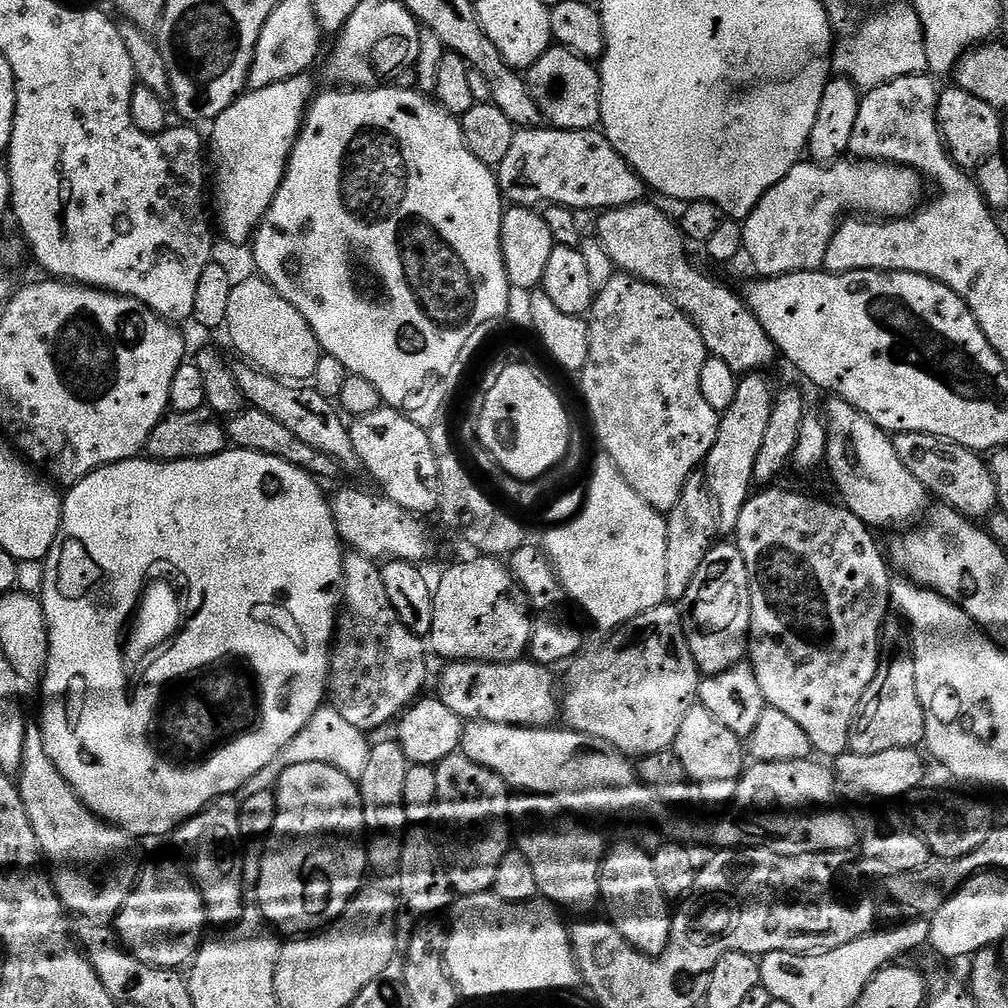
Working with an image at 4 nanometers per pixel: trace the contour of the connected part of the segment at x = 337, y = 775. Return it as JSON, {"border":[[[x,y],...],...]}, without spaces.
{"border":[[[307,762],[286,770],[274,791],[278,798],[278,818],[274,818],[274,830],[266,840],[262,874],[254,890],[255,903],[273,929],[289,932],[287,935],[292,938],[315,934],[340,919],[365,883],[364,872],[369,871],[368,849],[362,839],[365,830],[360,790],[357,781],[334,766]]]}

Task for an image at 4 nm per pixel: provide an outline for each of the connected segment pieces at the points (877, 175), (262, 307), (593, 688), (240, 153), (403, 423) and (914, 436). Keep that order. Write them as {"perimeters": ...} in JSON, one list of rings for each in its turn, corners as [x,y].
{"perimeters":[[[[841,158],[835,160],[833,164],[815,162],[795,164],[790,174],[786,174],[786,178],[782,178],[782,182],[778,182],[778,186],[769,190],[762,198],[762,202],[754,206],[752,213],[743,217],[744,252],[752,259],[753,266],[761,272],[757,273],[764,278],[823,269],[826,250],[841,220],[849,214],[867,214],[872,218],[911,216],[921,207],[925,199],[924,184],[926,185],[925,177],[915,168],[883,160]]],[[[263,278],[233,283],[230,306],[226,310],[226,333],[243,359],[262,372],[285,382],[308,382],[318,366],[322,349],[314,330],[274,286]]],[[[672,602],[654,606],[654,610],[646,610],[616,629],[609,640],[612,641],[605,648],[585,651],[567,665],[568,673],[562,676],[563,723],[573,732],[590,734],[594,738],[602,738],[602,742],[610,742],[610,746],[629,758],[669,751],[675,745],[686,714],[690,714],[697,703],[702,679],[694,654],[690,654],[681,609]]],[[[305,74],[302,76],[295,76],[286,82],[278,82],[274,86],[266,86],[265,88],[253,88],[245,91],[243,96],[240,96],[233,104],[226,110],[222,110],[219,118],[211,121],[210,128],[212,128],[212,140],[210,136],[210,164],[216,167],[216,212],[214,208],[214,220],[218,225],[218,232],[225,236],[232,244],[247,245],[249,241],[255,237],[257,228],[260,223],[264,221],[264,215],[270,210],[270,206],[274,202],[274,194],[278,194],[278,190],[284,181],[284,171],[288,168],[288,159],[296,145],[296,139],[300,136],[300,127],[304,125],[304,117],[308,111],[308,105],[314,99],[314,91],[312,92],[311,75]]],[[[381,406],[376,412],[357,416],[351,421],[350,431],[354,450],[363,471],[368,471],[380,483],[379,491],[408,512],[435,513],[440,507],[441,473],[439,462],[431,448],[429,433],[419,428],[403,412]]],[[[925,432],[895,433],[892,445],[894,450],[898,450],[898,458],[902,458],[902,466],[906,466],[906,470],[910,470],[910,474],[914,474],[914,478],[918,478],[918,482],[922,482],[922,486],[939,503],[948,504],[969,520],[977,522],[997,511],[1000,502],[998,486],[992,477],[989,461],[981,453]]]]}

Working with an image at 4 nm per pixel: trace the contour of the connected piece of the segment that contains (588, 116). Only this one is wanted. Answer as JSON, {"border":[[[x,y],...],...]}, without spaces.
{"border":[[[553,46],[534,62],[534,66],[527,69],[526,83],[534,102],[540,107],[541,117],[551,127],[570,130],[571,132],[590,132],[600,124],[600,73],[597,65],[591,60],[584,59],[569,48]]]}

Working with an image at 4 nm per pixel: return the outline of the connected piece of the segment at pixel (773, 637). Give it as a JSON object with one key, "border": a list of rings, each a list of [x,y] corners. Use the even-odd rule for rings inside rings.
{"border":[[[780,486],[765,487],[748,497],[746,506],[742,506],[742,518],[738,518],[738,526],[734,533],[734,542],[742,550],[742,558],[746,558],[746,570],[750,574],[752,591],[746,656],[758,678],[758,684],[762,686],[765,705],[782,710],[782,714],[794,718],[794,722],[798,722],[798,726],[806,730],[806,738],[810,738],[813,749],[817,753],[821,752],[821,757],[835,758],[849,751],[848,739],[852,719],[856,717],[862,694],[866,694],[870,682],[874,682],[874,674],[880,665],[880,632],[884,628],[884,621],[890,616],[890,564],[885,553],[884,556],[880,553],[880,548],[872,537],[875,536],[873,529],[863,524],[843,503],[827,504],[824,500],[815,500],[812,496],[803,496],[800,492],[787,492],[784,488],[776,487]]]}

